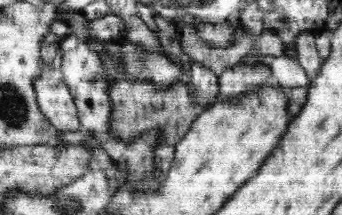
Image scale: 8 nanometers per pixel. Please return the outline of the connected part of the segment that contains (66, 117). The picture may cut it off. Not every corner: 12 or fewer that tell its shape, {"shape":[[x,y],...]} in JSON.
{"shape":[[47,64],[35,79],[43,116],[63,132],[81,131],[63,73]]}

